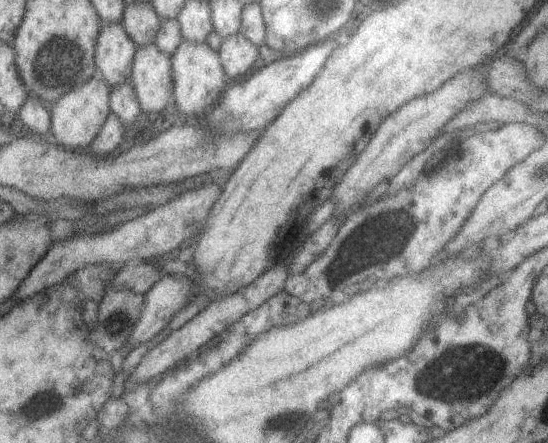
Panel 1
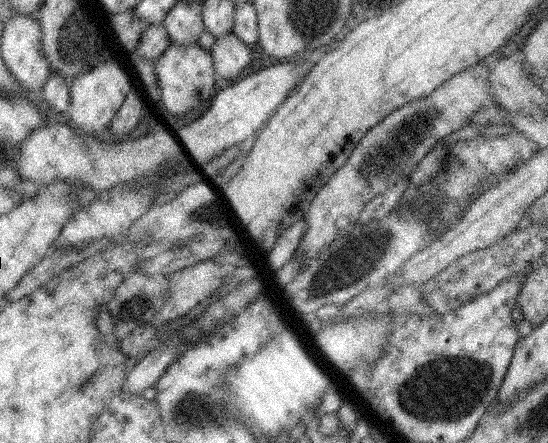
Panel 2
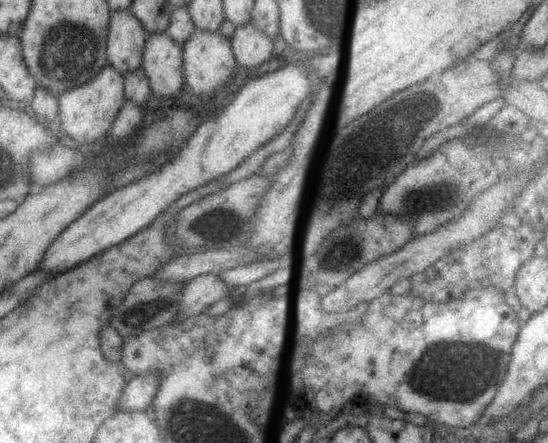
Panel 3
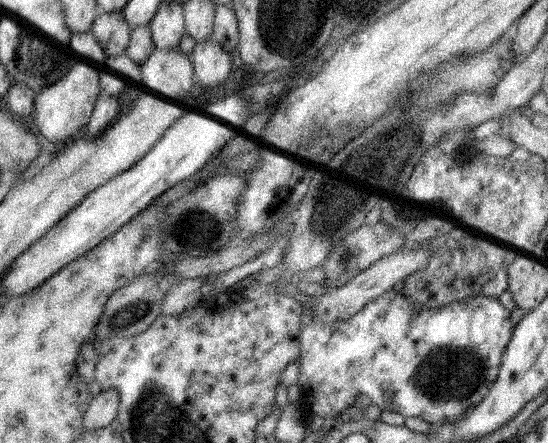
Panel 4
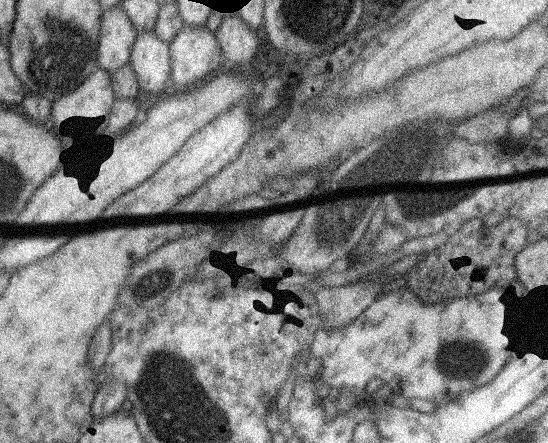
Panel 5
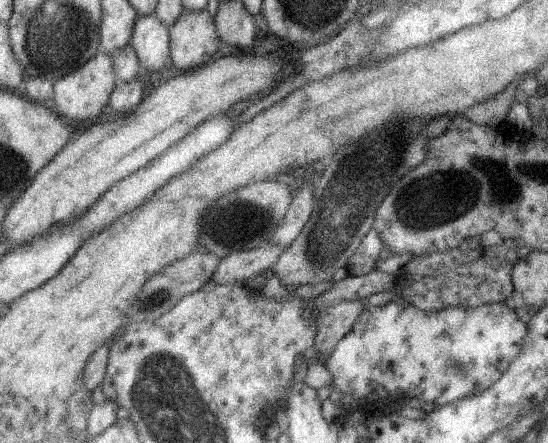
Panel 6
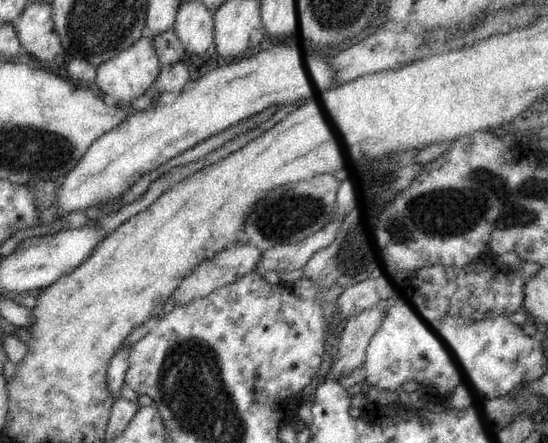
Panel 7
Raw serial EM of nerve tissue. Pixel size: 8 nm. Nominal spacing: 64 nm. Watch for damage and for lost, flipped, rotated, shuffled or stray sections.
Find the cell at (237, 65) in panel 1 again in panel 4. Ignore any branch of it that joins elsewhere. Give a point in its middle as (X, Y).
(211, 63)

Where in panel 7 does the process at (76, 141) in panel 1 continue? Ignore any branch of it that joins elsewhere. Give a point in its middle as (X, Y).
(128, 75)

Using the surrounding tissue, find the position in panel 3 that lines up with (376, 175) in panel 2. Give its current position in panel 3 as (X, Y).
(366, 162)

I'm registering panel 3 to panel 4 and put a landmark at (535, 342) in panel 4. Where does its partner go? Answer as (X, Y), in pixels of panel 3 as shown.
(540, 339)

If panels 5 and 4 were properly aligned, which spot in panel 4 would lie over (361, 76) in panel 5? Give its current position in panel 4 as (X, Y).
(334, 85)

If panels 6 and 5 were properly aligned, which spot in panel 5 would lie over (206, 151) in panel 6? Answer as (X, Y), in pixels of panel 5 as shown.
(206, 168)

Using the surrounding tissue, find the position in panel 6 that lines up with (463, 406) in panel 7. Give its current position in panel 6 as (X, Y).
(427, 407)

